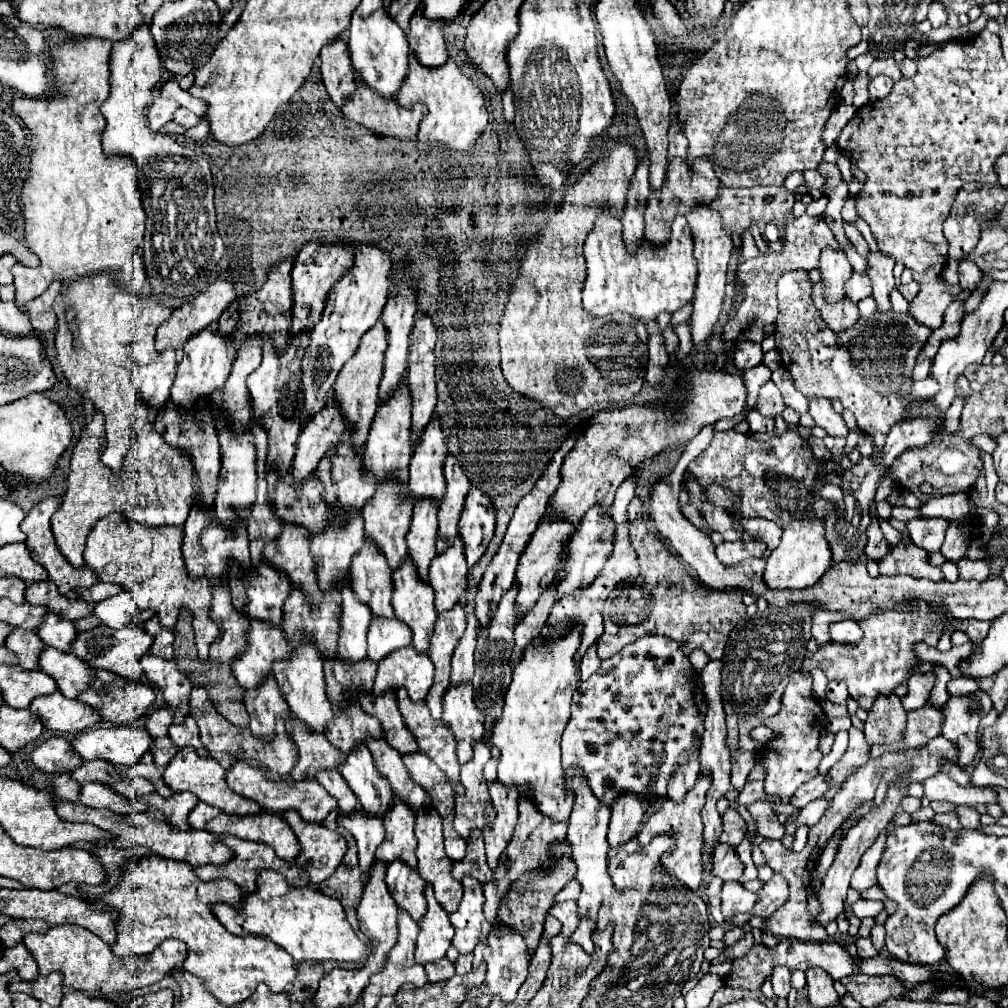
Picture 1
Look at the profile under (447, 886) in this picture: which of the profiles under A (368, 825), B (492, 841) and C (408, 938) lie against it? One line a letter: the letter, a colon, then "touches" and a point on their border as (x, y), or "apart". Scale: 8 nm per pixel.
A: apart
B: apart
C: apart

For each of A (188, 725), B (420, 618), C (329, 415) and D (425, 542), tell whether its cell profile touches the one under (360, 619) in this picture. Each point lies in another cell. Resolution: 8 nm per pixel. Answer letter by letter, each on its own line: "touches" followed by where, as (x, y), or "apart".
A: apart
B: apart
C: apart
D: apart

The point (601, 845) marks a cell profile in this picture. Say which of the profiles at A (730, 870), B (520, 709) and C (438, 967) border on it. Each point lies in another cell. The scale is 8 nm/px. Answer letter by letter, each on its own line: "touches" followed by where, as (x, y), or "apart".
A: apart
B: touches (571, 803)
C: apart

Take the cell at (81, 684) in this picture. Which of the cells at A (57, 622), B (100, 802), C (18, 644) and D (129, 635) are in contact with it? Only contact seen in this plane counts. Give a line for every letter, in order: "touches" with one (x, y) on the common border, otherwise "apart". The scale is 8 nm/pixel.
A: touches (56, 649)
B: apart
C: touches (38, 656)
D: touches (81, 660)

